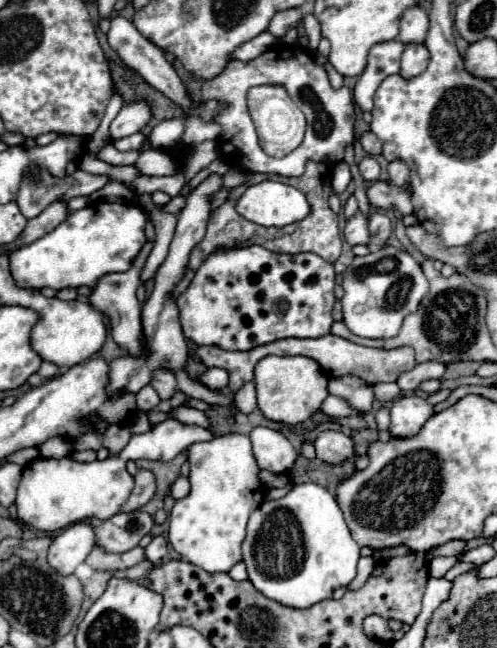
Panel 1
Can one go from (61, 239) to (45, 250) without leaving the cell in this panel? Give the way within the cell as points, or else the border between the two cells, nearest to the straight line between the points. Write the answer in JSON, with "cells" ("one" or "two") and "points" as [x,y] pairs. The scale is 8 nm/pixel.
{"cells":"one","points":[[50,243]]}

